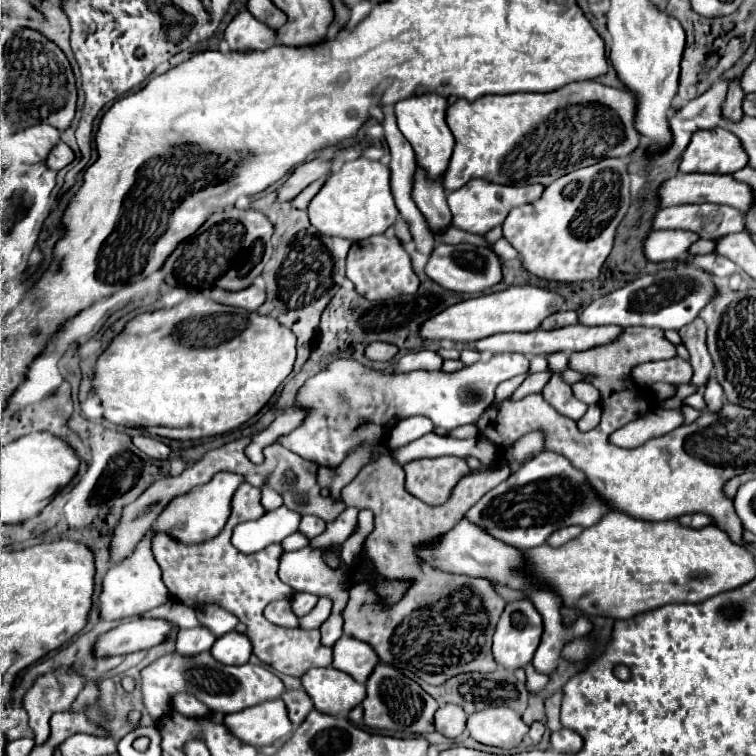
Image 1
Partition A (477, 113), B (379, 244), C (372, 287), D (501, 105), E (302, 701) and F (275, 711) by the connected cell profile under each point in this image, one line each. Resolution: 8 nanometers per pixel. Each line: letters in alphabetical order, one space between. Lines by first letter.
A D
B C
E
F

